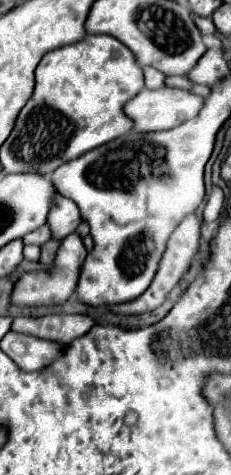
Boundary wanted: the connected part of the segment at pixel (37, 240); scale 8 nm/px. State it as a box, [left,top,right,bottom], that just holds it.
[22,224,52,246]

